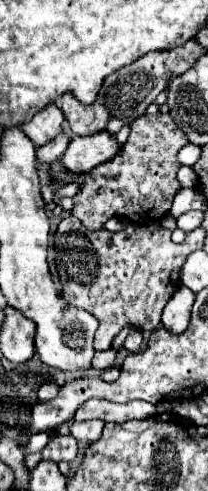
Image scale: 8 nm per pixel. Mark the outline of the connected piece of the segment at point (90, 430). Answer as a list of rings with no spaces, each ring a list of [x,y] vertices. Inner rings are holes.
[[[92,419],[92,421],[76,421],[70,427],[70,433],[82,443],[96,443],[100,439],[102,429],[104,429],[104,421]]]

